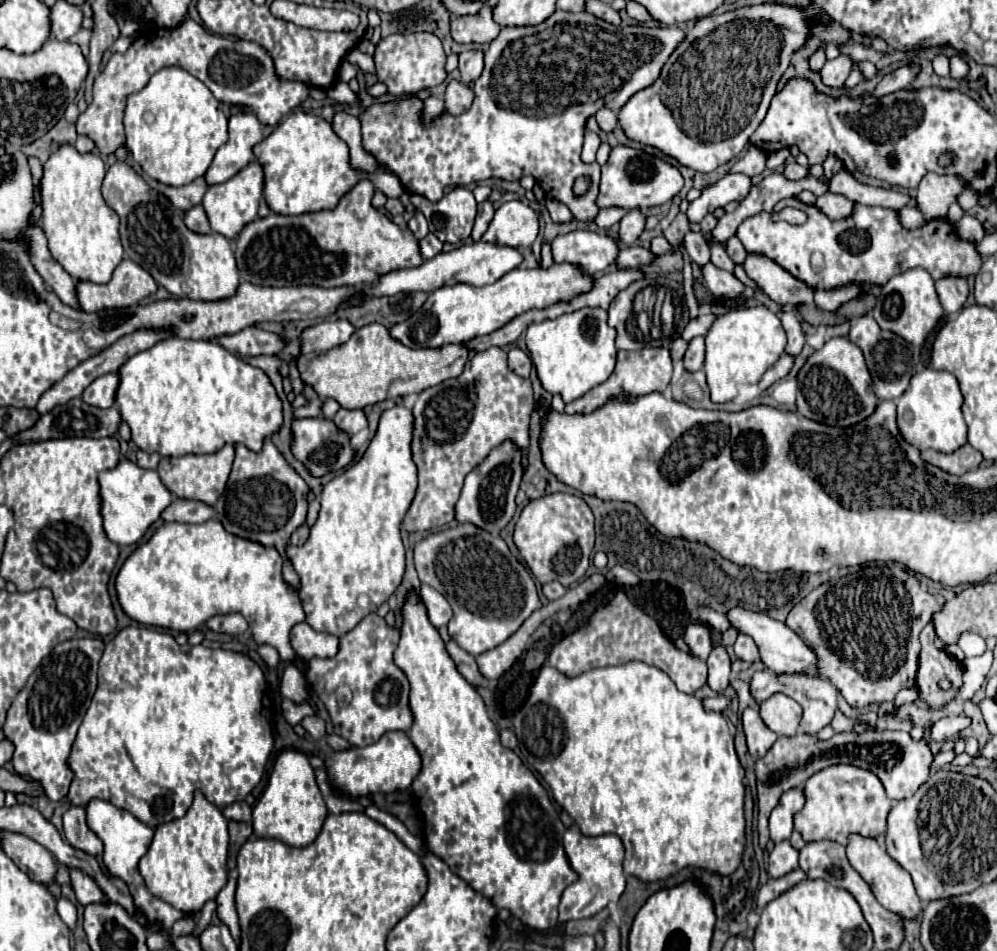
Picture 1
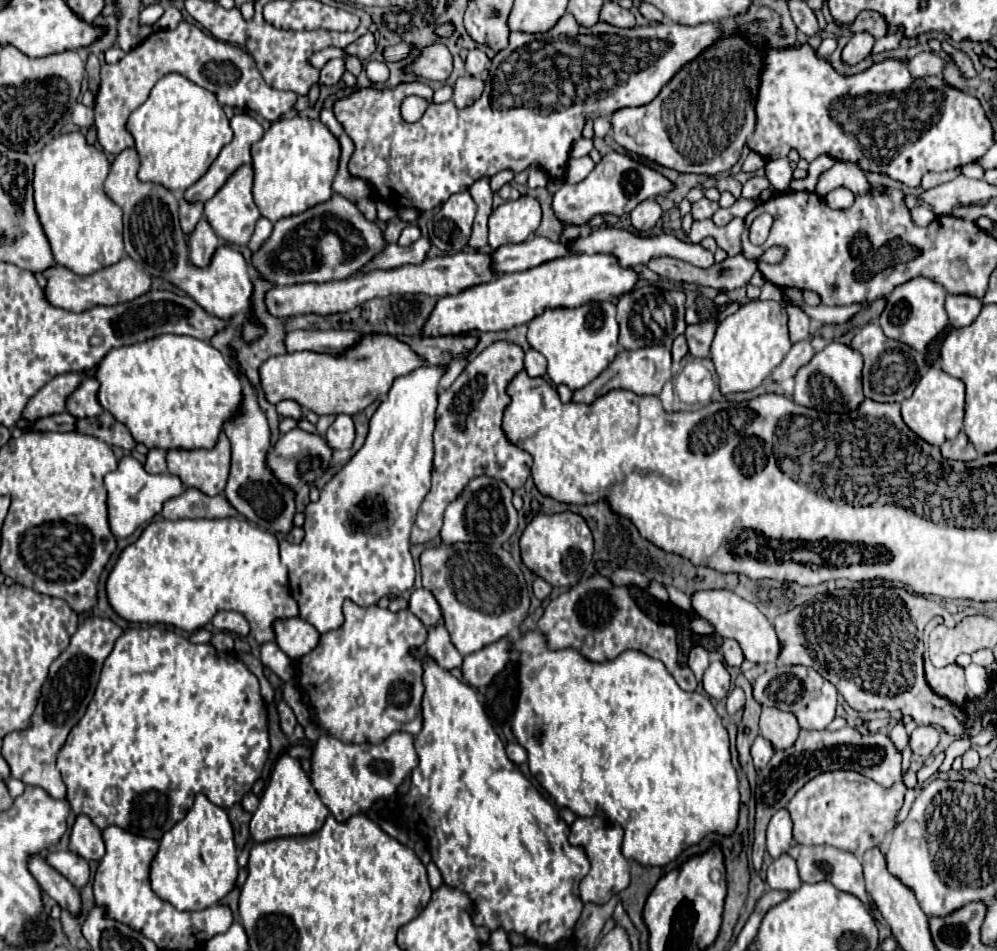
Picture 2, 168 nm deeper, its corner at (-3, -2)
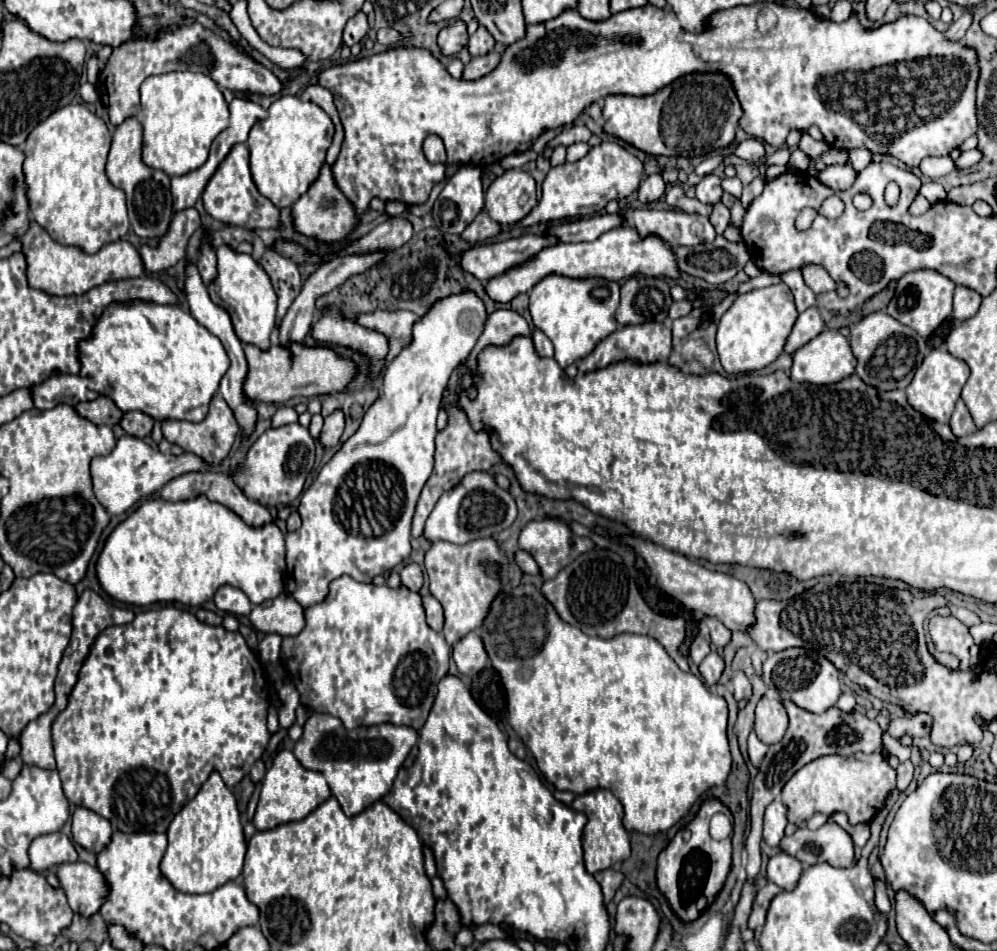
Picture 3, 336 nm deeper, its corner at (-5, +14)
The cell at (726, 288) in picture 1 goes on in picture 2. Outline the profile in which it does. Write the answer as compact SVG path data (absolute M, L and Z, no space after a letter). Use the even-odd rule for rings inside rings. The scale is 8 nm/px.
M602 226L592 230L590 236L586 238L576 238L578 240L578 252L584 254L594 254L594 252L606 252L606 254L614 254L618 256L618 262L622 266L636 266L636 264L648 264L652 258L678 258L684 262L690 262L698 268L708 268L710 264L714 264L714 254L708 252L706 248L702 248L700 244L694 242L686 242L676 238L674 234L660 234L660 236L642 236L642 234L634 234L628 230L620 230L614 226Z

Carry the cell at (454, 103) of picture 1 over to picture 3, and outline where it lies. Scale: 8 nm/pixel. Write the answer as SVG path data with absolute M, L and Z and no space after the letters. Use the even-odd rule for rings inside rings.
M488 52L486 56L478 56L472 58L466 66L464 66L464 80L478 80L482 76L486 76L488 72L492 72L500 62L500 54L498 52Z

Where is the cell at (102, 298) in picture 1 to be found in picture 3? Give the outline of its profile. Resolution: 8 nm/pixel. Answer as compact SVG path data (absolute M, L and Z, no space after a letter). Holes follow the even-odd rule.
M32 222L30 230L18 238L22 242L22 254L26 256L28 262L28 284L36 290L42 290L52 296L72 296L72 294L84 294L100 284L114 282L114 280L126 280L126 278L138 278L142 276L144 262L140 252L126 240L106 244L100 248L96 254L84 254L78 248L72 246L62 246L54 242L48 232Z

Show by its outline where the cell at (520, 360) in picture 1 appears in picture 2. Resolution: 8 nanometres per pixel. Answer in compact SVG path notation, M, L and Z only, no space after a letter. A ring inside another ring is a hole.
M528 350L526 356L524 356L524 368L528 372L530 378L538 378L538 376L544 376L546 374L546 358L536 352L536 350Z

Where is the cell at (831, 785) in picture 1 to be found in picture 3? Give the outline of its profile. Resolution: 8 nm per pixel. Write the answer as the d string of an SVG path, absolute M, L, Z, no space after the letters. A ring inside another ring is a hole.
M856 754L850 758L844 756L820 756L816 760L812 760L810 764L806 764L804 768L800 768L784 786L780 800L788 806L788 820L796 826L800 826L802 822L810 820L816 812L820 814L834 814L834 812L844 812L850 820L852 826L856 824L868 824L884 806L888 794L896 788L896 770L888 764L888 760L882 754Z

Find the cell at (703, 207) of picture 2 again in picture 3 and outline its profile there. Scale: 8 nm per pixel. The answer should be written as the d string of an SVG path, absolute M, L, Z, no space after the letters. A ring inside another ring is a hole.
M708 174L708 176L704 176L704 178L696 184L696 198L698 198L700 202L716 204L716 202L720 202L720 196L722 196L722 188L720 188L720 178L718 178L718 176Z

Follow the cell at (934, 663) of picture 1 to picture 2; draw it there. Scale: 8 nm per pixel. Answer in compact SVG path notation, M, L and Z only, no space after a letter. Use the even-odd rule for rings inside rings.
M926 658L924 668L926 668L926 680L934 688L934 692L938 692L940 696L946 696L956 706L964 704L966 682L964 682L964 670L958 664L934 668Z

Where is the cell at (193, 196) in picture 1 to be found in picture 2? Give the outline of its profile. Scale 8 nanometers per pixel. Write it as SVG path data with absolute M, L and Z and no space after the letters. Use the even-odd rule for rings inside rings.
M180 200L180 226L186 236L196 228L200 218L202 218L202 204L200 202L188 204L186 200Z

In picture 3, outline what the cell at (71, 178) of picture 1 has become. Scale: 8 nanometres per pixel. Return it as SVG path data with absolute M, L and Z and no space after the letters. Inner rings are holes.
M70 104L56 110L30 132L24 146L30 216L58 244L92 254L128 234L126 195L110 184L104 172L110 142L112 136L104 120L84 104Z

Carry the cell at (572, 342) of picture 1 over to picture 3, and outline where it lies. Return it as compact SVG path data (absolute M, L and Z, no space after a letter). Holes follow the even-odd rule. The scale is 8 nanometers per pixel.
M550 274L540 280L530 290L530 316L536 328L540 328L554 344L554 360L566 368L568 364L576 364L604 340L616 332L618 322L614 318L620 302L620 286L618 282L602 280L602 278L586 278L572 280L564 276Z

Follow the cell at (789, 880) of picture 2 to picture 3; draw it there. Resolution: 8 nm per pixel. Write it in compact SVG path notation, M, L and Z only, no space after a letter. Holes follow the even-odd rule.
M778 852L768 862L768 880L778 884L782 890L792 890L802 874L802 864L788 856L786 852Z

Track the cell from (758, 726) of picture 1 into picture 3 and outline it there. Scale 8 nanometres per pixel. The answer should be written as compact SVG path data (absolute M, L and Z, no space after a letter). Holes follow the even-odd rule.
M750 732L750 736L748 736L748 756L750 756L750 760L752 760L754 766L758 766L762 762L766 750L768 750L768 746L758 740L756 732Z

